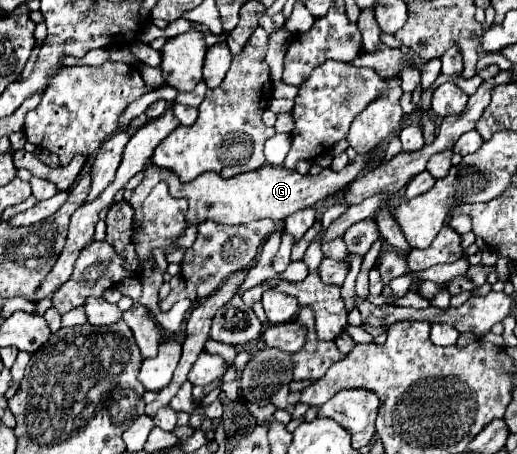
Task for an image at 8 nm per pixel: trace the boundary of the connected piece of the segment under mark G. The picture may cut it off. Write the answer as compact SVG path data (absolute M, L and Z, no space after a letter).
M358 155L340 173L336 173L332 169L324 169L316 177L314 175L300 175L298 171L286 171L284 167L266 165L262 169L248 171L248 173L242 173L242 175L236 175L236 177L230 177L230 179L224 179L218 173L202 173L200 177L196 177L190 183L182 183L174 173L170 173L166 169L158 169L156 165L150 165L146 169L144 181L134 189L130 203L132 203L134 211L136 211L134 219L140 219L142 201L148 197L152 187L158 181L164 179L170 185L170 195L188 199L188 203L190 203L188 213L186 213L188 223L202 223L206 219L214 219L218 223L238 225L238 223L250 223L250 221L264 219L264 217L280 221L280 219L286 219L292 213L296 213L300 209L306 209L306 207L312 207L314 203L322 201L324 197L344 189L348 183L352 183L358 177L358 173L364 169L368 159L370 159L370 155Z

